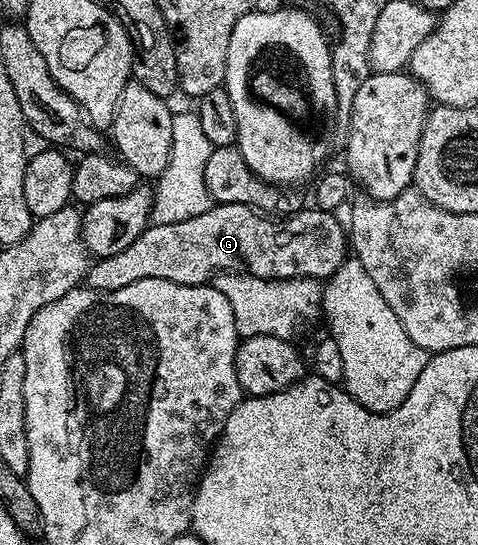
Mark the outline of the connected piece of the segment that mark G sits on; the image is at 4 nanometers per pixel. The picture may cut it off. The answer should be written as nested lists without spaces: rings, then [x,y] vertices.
[[[215,203],[210,211],[177,221],[169,225],[148,225],[121,253],[113,253],[104,259],[95,259],[88,266],[86,286],[95,291],[125,289],[133,281],[160,279],[177,285],[204,285],[214,280],[220,272],[245,272],[257,278],[283,279],[311,277],[323,281],[332,276],[346,260],[349,251],[347,231],[337,221],[334,212],[316,207],[300,208],[292,215],[275,220],[249,205],[240,203]]]

